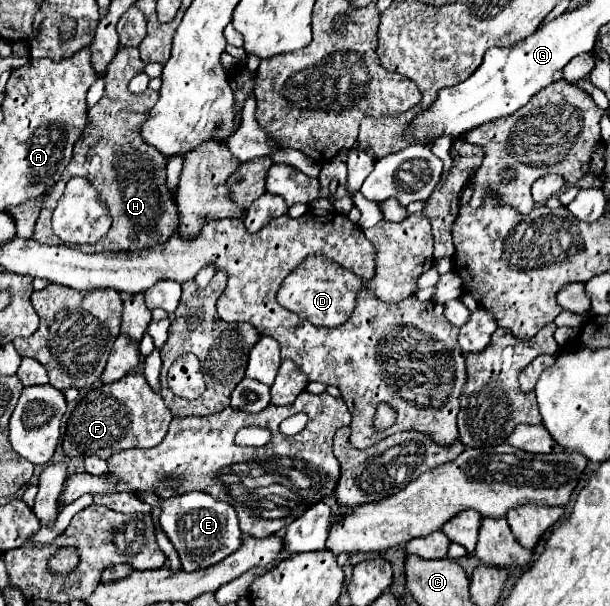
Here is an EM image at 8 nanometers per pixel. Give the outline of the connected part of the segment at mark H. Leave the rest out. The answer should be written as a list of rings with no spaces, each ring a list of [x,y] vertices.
[[[118,48],[116,56],[106,68],[104,74],[104,96],[100,102],[88,110],[88,124],[76,142],[74,156],[66,166],[61,179],[50,190],[46,204],[42,206],[38,224],[34,228],[34,238],[42,240],[42,244],[58,244],[58,236],[52,232],[52,212],[56,208],[66,184],[74,176],[88,178],[94,188],[100,192],[100,198],[110,208],[114,218],[108,234],[96,242],[84,246],[86,252],[102,252],[102,250],[122,250],[122,248],[142,248],[162,244],[168,240],[178,228],[178,206],[172,200],[166,188],[166,160],[154,152],[154,148],[142,144],[138,140],[138,124],[146,120],[146,112],[154,108],[158,102],[158,92],[146,90],[142,94],[130,94],[128,82],[144,70],[144,62],[140,60],[138,48]]]

